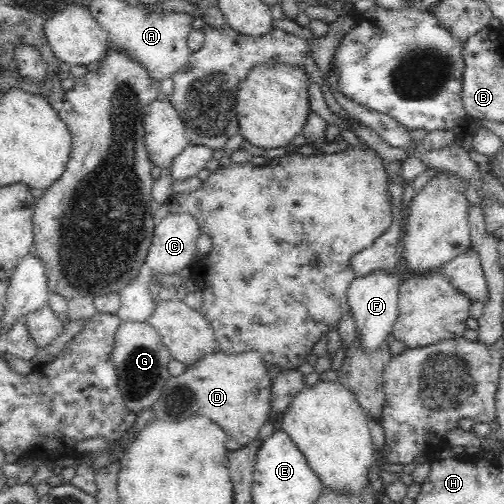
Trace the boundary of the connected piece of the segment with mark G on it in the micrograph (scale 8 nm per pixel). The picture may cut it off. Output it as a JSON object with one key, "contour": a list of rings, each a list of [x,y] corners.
{"contour":[[[122,321],[115,337],[111,360],[118,372],[118,388],[126,407],[136,414],[143,408],[151,408],[161,388],[172,378],[168,371],[172,360],[169,350],[149,323]]]}

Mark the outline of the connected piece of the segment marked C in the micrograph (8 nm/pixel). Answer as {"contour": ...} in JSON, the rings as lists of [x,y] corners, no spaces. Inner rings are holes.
{"contour":[[[167,214],[155,226],[153,241],[145,258],[145,266],[153,275],[179,274],[196,260],[196,238],[201,234],[198,223],[189,214]]]}

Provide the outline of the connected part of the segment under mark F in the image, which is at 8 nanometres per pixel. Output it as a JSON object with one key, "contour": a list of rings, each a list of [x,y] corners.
{"contour":[[[401,267],[392,274],[375,269],[370,276],[355,277],[348,287],[345,294],[348,309],[354,319],[357,338],[362,341],[365,352],[374,352],[391,339],[398,318],[398,286],[403,274]]]}

